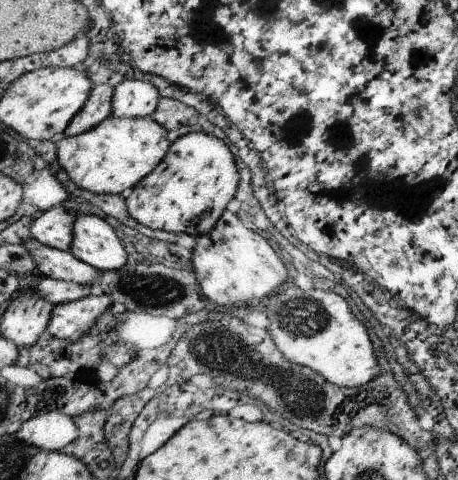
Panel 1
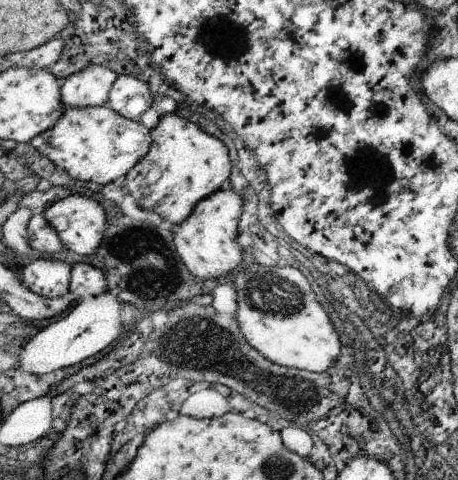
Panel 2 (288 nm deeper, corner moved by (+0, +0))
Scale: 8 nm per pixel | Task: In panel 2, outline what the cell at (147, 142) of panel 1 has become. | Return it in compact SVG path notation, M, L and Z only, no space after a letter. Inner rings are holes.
M63 106L57 124L35 136L25 146L33 146L41 156L51 160L51 166L65 170L71 180L111 184L123 178L147 152L151 146L151 130L143 128L139 122L127 120L107 106L95 108L69 108Z

